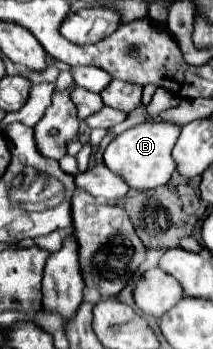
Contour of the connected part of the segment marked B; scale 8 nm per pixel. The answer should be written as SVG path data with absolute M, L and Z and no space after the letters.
M143 122L139 126L133 126L129 130L125 130L123 134L119 134L107 148L105 148L105 164L121 174L125 178L125 182L131 188L137 190L151 190L157 186L163 186L169 182L171 174L175 172L175 160L171 156L171 150L179 138L181 128L177 124L171 122Z

